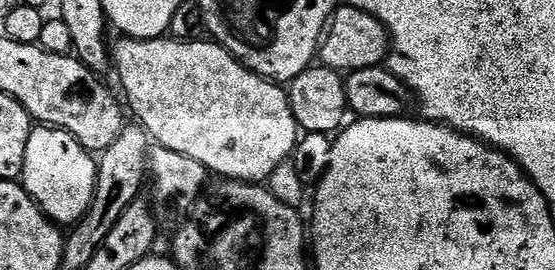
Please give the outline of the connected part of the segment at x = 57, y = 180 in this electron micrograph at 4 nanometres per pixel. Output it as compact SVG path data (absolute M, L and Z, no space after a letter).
M39 125L32 130L29 145L25 145L21 186L52 223L75 225L87 215L95 199L96 170L96 156L85 150L68 131Z

